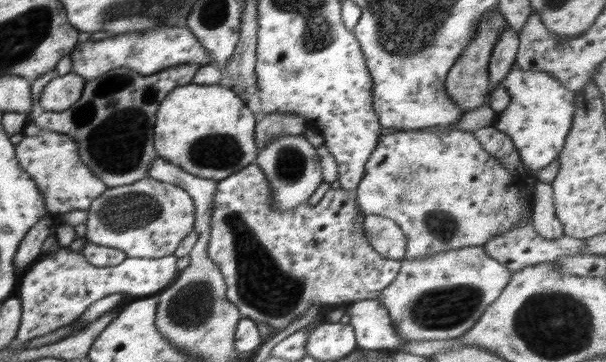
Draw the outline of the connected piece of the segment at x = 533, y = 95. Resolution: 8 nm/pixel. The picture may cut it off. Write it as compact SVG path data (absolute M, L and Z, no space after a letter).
M515 64L499 85L508 90L511 102L496 115L492 126L509 136L530 172L542 170L558 160L573 124L576 92L565 88L548 72L521 70Z

